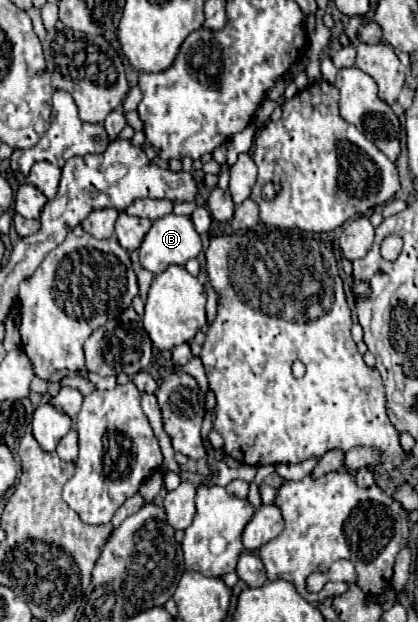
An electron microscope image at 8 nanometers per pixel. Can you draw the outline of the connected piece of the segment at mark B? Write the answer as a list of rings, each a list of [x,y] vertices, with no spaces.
[[[170,213],[170,215],[164,215],[160,219],[156,219],[150,227],[150,231],[146,233],[138,253],[140,253],[140,263],[144,269],[152,271],[154,275],[162,273],[168,265],[180,265],[184,267],[188,259],[192,257],[198,257],[198,253],[202,251],[202,241],[200,241],[200,235],[196,233],[194,229],[194,223],[190,217],[184,217],[184,215],[176,215],[176,213]]]

